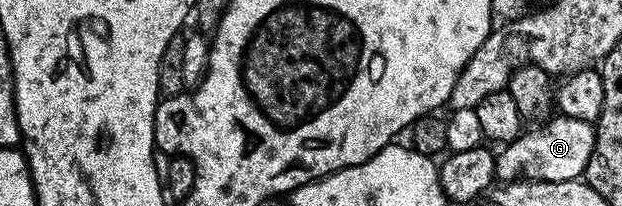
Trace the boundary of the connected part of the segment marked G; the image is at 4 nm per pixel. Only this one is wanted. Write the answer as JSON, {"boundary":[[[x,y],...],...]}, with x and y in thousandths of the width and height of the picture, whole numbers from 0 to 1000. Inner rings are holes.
{"boundary":[[[891,558],[859,641],[839,636],[830,680],[797,743],[799,874],[884,874],[905,883],[939,859],[941,811],[957,728],[957,621],[949,587]]]}

